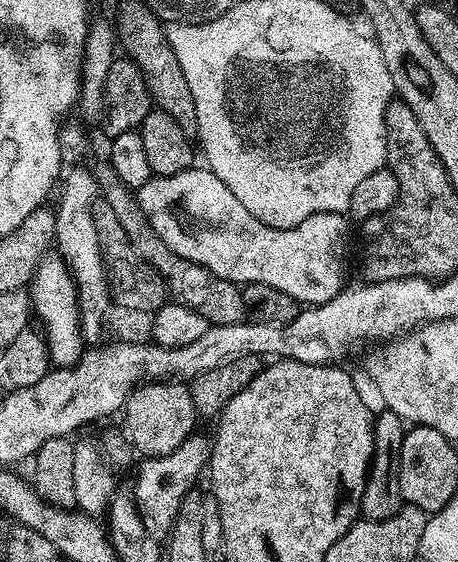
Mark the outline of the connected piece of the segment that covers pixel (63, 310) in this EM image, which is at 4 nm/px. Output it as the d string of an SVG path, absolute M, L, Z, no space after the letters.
M49 255L34 274L27 292L31 298L31 309L41 322L46 341L49 342L49 359L54 366L76 365L87 348L81 335L81 304L77 298L77 285L69 274L69 266L60 256Z

